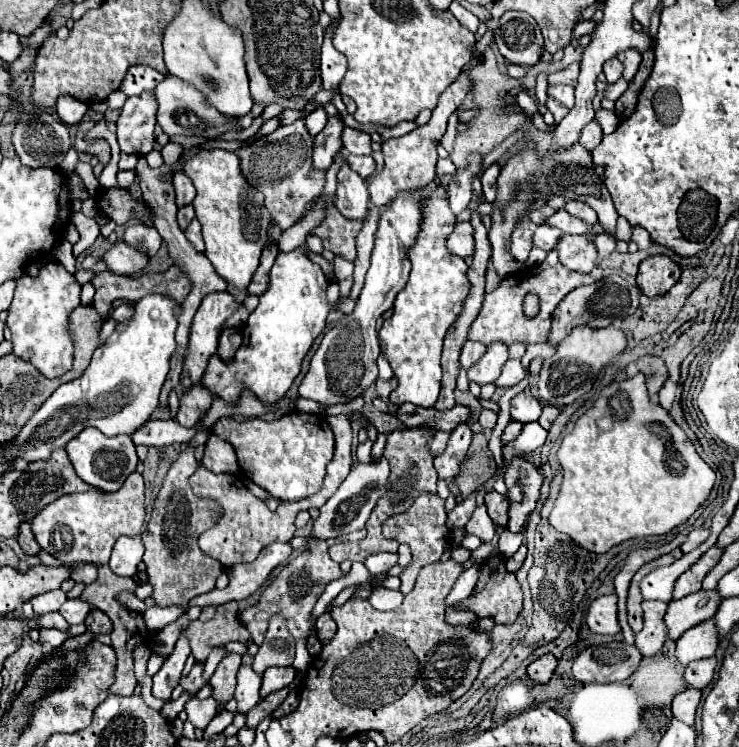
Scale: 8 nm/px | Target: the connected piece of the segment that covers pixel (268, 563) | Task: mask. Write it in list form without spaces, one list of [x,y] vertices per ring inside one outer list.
[[[269,544],[267,548],[263,548],[263,552],[253,560],[253,562],[243,562],[237,564],[231,572],[231,580],[229,586],[225,590],[211,590],[207,594],[201,594],[197,598],[193,598],[189,604],[191,606],[219,606],[225,604],[229,600],[243,600],[249,598],[257,588],[261,588],[265,584],[265,580],[269,578],[269,574],[283,564],[293,552],[293,546],[285,546],[285,544]]]

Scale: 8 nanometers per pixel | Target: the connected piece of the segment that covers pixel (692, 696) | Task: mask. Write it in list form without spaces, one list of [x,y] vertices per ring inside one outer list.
[[[687,688],[685,692],[677,694],[673,698],[673,714],[675,714],[675,718],[689,724],[689,726],[693,726],[699,698],[701,698],[701,690],[695,690],[695,688]]]

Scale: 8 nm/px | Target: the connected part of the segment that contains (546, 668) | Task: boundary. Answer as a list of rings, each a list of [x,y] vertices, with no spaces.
[[[543,654],[543,656],[539,656],[535,662],[529,664],[527,674],[529,674],[529,678],[531,678],[533,682],[547,684],[547,682],[551,680],[555,668],[557,668],[557,658],[555,658],[553,654]]]

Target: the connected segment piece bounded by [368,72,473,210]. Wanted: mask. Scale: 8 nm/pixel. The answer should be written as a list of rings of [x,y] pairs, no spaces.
[[[467,72],[459,74],[459,78],[441,94],[437,108],[433,110],[431,120],[425,126],[415,128],[413,132],[405,134],[399,138],[391,138],[382,143],[382,153],[384,156],[384,170],[371,179],[368,186],[370,201],[381,210],[383,206],[387,206],[387,202],[391,202],[395,198],[395,194],[399,190],[415,190],[423,188],[427,184],[415,184],[415,180],[435,180],[436,164],[437,164],[437,144],[443,138],[443,132],[447,128],[447,120],[449,116],[461,106],[461,102],[467,98],[467,94],[473,88],[473,80]]]

